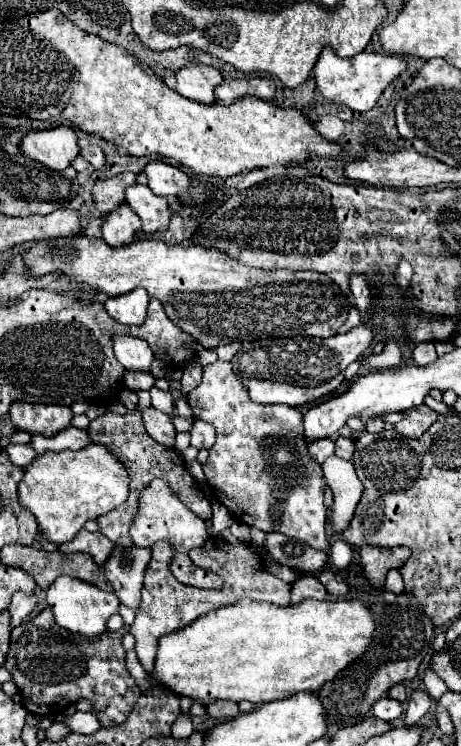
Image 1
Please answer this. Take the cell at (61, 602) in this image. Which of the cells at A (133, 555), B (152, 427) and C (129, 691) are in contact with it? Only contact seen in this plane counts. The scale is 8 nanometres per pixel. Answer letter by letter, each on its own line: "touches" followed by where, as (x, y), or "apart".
A: touches (116, 597)
B: apart
C: touches (69, 630)

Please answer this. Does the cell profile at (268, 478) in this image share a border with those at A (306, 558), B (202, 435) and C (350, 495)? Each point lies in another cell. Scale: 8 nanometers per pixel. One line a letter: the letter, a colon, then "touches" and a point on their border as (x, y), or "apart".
A: touches (298, 540)
B: touches (212, 426)
C: touches (322, 474)

